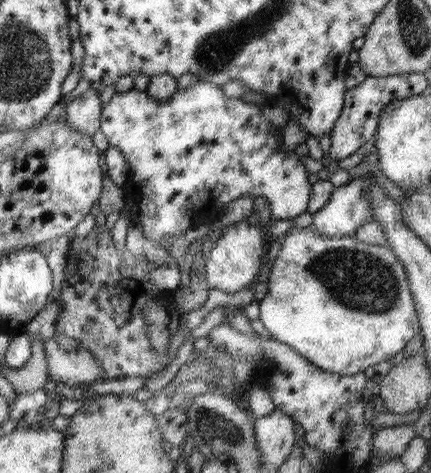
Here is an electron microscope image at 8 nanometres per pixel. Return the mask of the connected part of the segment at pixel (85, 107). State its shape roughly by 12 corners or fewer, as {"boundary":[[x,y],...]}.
{"boundary":[[84,91],[68,102],[66,123],[80,133],[100,129],[100,91]]}

